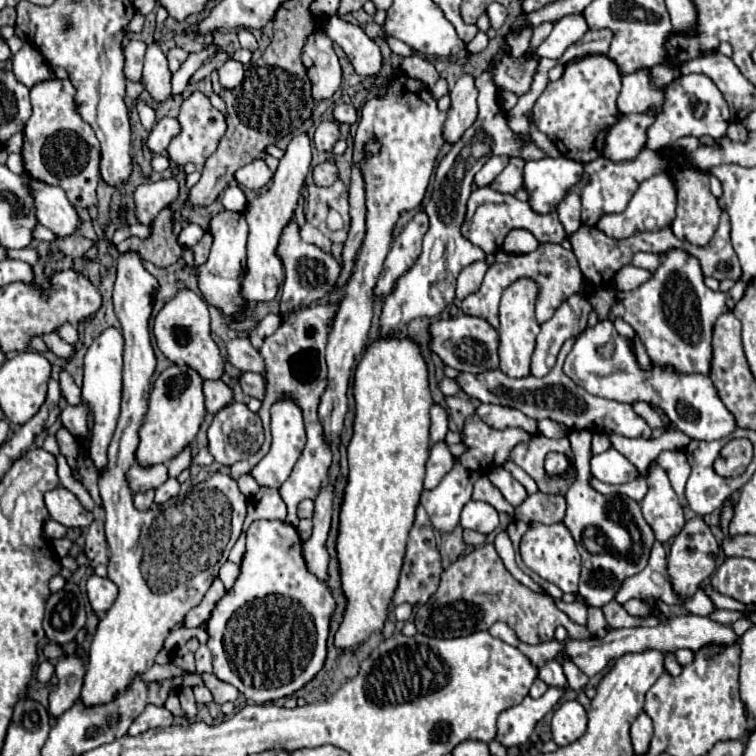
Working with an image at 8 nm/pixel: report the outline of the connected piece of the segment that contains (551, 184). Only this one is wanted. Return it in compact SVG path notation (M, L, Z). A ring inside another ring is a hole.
M546 157L530 161L524 167L524 189L530 193L530 207L538 213L550 213L558 207L566 191L578 183L582 163L566 157Z

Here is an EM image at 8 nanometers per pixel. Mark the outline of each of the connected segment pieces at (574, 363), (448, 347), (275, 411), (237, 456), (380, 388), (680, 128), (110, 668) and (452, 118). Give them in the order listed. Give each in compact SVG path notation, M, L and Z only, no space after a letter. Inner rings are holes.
M608 319L598 321L594 327L586 327L578 335L572 351L566 357L564 371L586 391L590 391L592 395L600 395L624 403L646 401L648 405L662 409L672 421L672 425L684 431L690 439L716 441L730 435L736 429L736 419L720 401L710 375L702 375L702 373L684 375L662 365L652 365L650 369L642 369L628 339L626 339L626 351L616 351L612 359L602 359L598 357L596 347L604 345L610 339L610 335L616 337L614 323Z
M462 315L462 317L448 319L444 323L436 321L430 329L428 347L432 353L436 353L444 361L444 365L448 365L456 371L480 373L480 371L498 367L498 333L490 323L486 323L480 317Z
M292 401L274 403L274 407L272 407L272 447L270 447L268 455L252 469L252 477L260 485L280 487L292 473L292 467L296 465L304 443L306 443L306 433L304 433L304 421L302 421L300 409Z
M244 403L224 407L208 429L208 447L214 459L222 465L234 465L254 455L264 443L264 427L258 413L252 413Z
M378 339L366 349L366 355L356 365L354 373L354 397L356 397L356 423L354 437L348 445L348 487L340 511L340 535L338 535L338 561L342 573L342 589L348 599L344 621L334 637L334 643L342 649L352 649L364 643L374 631L382 631L390 599L398 585L398 575L406 551L414 513L424 489L424 463L428 459L428 429L432 397L428 389L428 371L420 355L420 349L410 339Z
M696 73L688 77L682 75L666 87L662 111L658 113L658 119L654 121L654 127L650 127L648 131L650 135L648 143L650 143L650 149L660 151L666 145L686 135L694 135L694 137L708 135L708 137L720 139L722 135L726 135L728 125L730 125L730 111L718 87L706 75L696 75Z
M126 251L120 253L118 265L116 265L116 283L114 283L114 311L122 327L122 335L126 339L124 347L124 391L122 391L122 413L118 419L118 427L114 431L112 443L108 447L108 467L100 473L100 497L106 511L106 539L110 547L110 561L108 561L108 579L116 583L118 597L114 605L102 615L96 633L92 637L90 645L90 663L84 677L84 687L80 699L86 705L98 705L108 703L114 699L118 691L124 691L136 673L142 673L154 665L154 657L164 647L164 639L174 629L174 625L180 625L190 609L194 609L208 587L212 585L214 577L218 575L218 569L226 563L230 550L242 533L242 523L246 517L246 497L240 493L238 483L226 475L226 473L214 473L206 481L198 483L194 491L190 491L184 499L172 499L164 505L154 505L152 509L144 511L140 517L140 511L134 507L134 493L128 483L128 469L136 463L136 449L140 443L140 427L144 425L144 417L148 411L148 397L152 389L152 375L156 369L156 355L150 339L150 317L152 317L152 297L158 289L158 281L146 271L142 265L142 257L138 251ZM142 533L142 553L136 553L138 541Z
M462 75L454 89L450 91L450 99L452 99L452 105L448 109L448 117L446 117L446 123L444 123L444 141L454 145L458 143L466 129L472 127L472 123L476 121L478 117L478 105L476 105L476 87L474 87L474 79L470 75Z

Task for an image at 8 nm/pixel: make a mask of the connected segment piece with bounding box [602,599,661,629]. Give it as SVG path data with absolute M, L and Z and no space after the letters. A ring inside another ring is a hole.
M614 599L602 607L605 619L612 629L631 627L655 627L661 623L657 617L634 617Z

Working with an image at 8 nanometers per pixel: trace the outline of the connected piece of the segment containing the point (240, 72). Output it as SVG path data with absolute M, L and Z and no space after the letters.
M228 59L220 69L218 69L218 75L220 75L220 85L226 87L226 89L232 89L242 84L244 79L245 70L242 63L234 61L234 59Z

